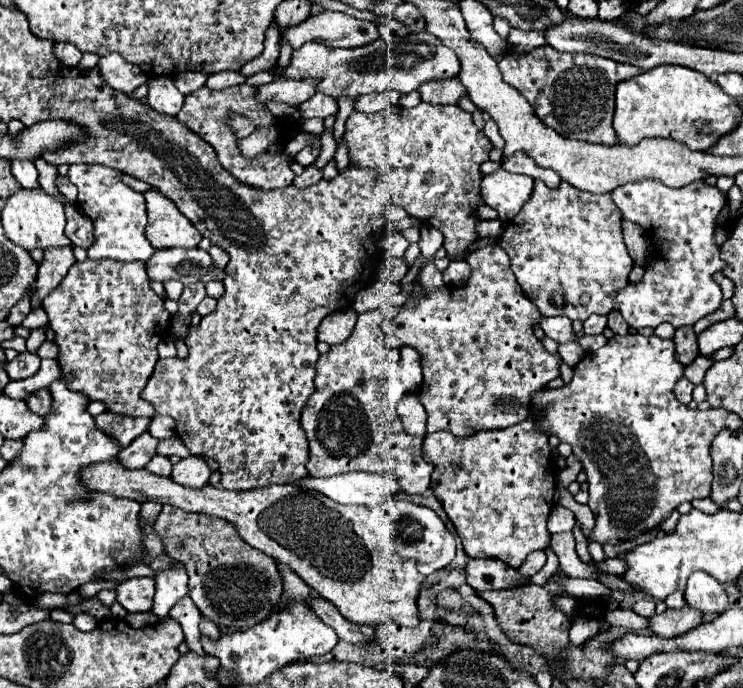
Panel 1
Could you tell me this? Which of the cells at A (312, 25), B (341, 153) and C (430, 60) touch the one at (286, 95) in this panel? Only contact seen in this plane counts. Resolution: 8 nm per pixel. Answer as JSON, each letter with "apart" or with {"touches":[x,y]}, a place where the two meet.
{"A":"apart","B":"apart","C":{"touches":[303,78]}}

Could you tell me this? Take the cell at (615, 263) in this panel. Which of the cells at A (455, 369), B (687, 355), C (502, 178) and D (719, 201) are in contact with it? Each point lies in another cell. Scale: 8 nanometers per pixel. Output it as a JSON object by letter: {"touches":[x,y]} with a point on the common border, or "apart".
{"A":{"touches":[517,280]},"B":"apart","C":{"touches":[523,203]},"D":{"touches":[616,206]}}

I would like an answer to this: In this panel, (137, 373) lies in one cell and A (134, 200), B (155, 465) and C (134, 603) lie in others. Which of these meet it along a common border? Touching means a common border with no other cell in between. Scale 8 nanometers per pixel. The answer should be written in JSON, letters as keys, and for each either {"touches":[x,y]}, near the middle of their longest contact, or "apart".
{"A":{"touches":[116,260]},"B":"apart","C":"apart"}

